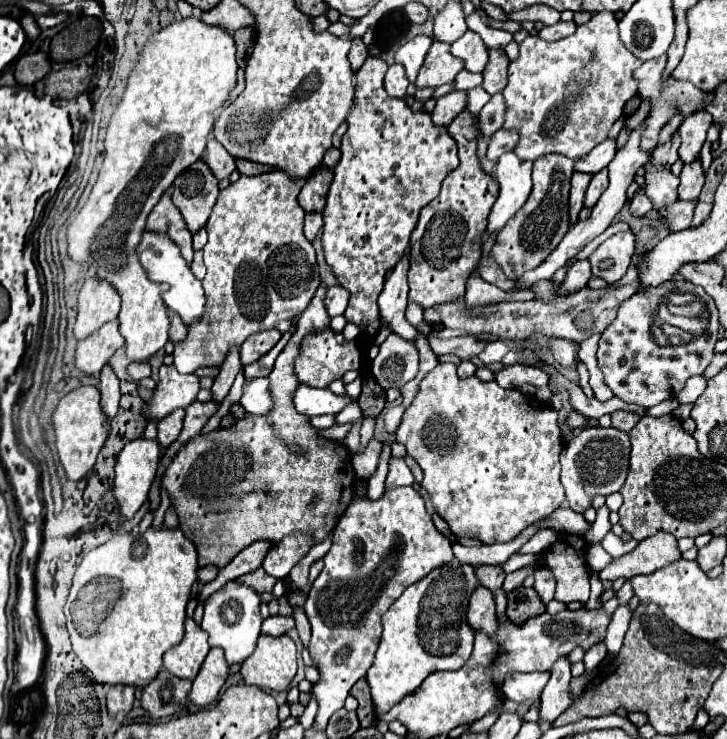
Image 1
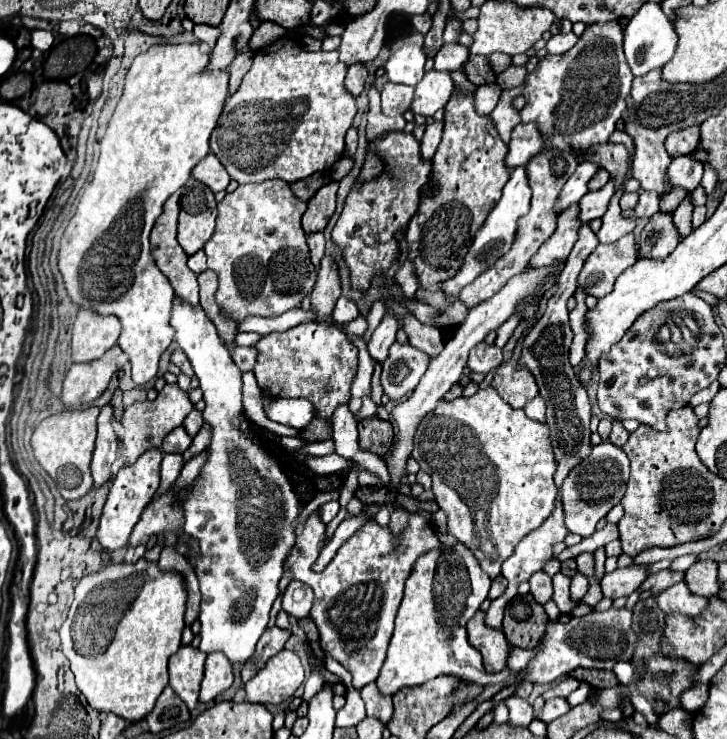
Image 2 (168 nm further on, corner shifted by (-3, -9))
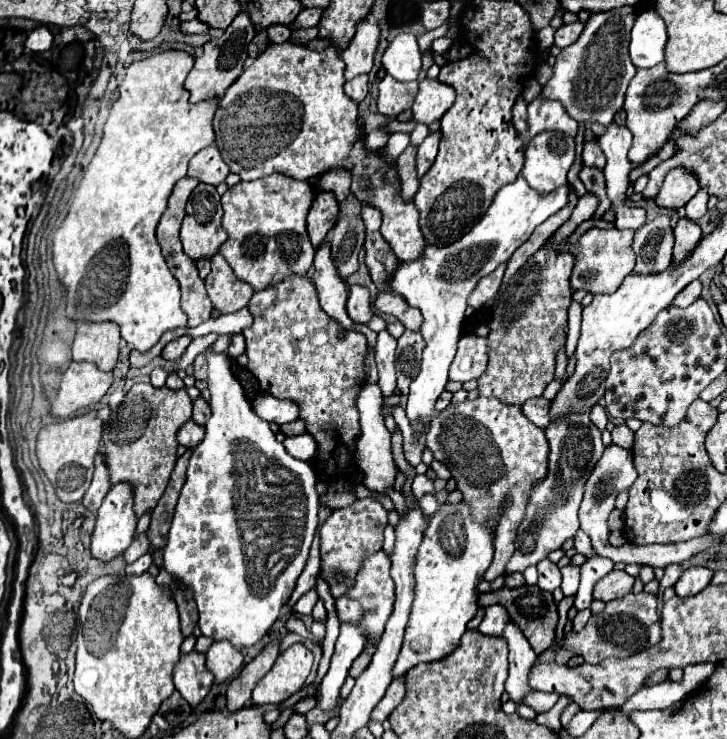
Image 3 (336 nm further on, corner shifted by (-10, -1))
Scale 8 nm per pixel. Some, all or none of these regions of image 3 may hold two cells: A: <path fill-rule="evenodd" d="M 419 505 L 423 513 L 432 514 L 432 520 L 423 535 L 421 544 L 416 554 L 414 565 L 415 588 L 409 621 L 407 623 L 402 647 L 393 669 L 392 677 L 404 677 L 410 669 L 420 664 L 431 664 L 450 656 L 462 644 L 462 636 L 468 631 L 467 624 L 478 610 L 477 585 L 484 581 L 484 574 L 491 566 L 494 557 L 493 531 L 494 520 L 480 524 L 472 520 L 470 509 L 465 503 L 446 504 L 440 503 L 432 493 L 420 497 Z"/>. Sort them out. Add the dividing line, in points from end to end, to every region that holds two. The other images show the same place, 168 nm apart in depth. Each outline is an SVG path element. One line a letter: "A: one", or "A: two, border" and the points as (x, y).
A: one

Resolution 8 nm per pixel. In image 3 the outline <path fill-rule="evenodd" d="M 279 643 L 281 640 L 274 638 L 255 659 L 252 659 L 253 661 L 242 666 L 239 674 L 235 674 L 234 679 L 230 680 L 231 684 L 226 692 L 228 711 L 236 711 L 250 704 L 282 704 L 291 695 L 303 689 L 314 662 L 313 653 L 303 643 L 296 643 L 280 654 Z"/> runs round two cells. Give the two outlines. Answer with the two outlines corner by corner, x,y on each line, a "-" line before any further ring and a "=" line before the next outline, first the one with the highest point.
274,638
255,659
252,659
253,661
242,666
239,674
235,674
234,679
230,680
231,684
226,692
228,711
236,711
236,709
252,704
252,692
255,685
271,670
280,655
279,643
281,640
=
303,643
291,645
277,657
271,670
252,692
252,704
282,704
305,686
313,665
313,653

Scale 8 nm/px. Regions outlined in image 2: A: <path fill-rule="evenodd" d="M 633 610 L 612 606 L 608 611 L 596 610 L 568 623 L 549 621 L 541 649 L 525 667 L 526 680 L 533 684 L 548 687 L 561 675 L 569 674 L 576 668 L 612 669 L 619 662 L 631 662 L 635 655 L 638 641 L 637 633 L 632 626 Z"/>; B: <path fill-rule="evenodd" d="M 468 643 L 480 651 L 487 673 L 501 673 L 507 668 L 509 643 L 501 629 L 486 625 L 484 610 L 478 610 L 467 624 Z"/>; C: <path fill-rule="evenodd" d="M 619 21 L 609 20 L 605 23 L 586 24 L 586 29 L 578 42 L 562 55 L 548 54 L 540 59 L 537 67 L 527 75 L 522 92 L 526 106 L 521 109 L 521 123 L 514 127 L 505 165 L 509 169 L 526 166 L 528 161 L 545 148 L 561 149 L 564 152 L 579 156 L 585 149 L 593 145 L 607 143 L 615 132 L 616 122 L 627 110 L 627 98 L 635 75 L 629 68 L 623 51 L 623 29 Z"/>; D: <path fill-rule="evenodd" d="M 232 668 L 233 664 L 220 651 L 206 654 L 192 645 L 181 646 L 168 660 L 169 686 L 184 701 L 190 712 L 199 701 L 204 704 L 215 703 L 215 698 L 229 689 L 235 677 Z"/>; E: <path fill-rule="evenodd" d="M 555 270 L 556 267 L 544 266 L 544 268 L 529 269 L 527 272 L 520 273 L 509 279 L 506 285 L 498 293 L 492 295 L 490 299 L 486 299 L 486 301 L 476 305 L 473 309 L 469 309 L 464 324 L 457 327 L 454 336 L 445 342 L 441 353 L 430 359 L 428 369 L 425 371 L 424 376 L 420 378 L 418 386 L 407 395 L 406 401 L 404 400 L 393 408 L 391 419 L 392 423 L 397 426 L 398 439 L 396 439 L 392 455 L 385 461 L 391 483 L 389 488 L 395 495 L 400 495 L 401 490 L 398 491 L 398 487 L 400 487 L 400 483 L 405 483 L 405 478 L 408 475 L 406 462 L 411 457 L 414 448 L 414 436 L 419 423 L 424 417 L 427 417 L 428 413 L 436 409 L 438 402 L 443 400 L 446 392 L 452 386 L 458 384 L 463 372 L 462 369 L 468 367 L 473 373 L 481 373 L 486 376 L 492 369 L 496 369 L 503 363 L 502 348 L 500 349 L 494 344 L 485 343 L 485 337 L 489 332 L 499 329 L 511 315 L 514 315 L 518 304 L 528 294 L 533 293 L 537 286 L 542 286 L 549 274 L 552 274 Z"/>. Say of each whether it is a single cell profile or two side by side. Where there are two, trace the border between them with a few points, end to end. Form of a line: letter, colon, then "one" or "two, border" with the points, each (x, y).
A: one
B: one
C: two, border (521, 123), (531, 121), (547, 137), (544, 144), (545, 147)
D: two, border (207, 654), (204, 660), (203, 676), (200, 681), (199, 700)
E: two, border (483, 341), (481, 340), (470, 351), (465, 366)

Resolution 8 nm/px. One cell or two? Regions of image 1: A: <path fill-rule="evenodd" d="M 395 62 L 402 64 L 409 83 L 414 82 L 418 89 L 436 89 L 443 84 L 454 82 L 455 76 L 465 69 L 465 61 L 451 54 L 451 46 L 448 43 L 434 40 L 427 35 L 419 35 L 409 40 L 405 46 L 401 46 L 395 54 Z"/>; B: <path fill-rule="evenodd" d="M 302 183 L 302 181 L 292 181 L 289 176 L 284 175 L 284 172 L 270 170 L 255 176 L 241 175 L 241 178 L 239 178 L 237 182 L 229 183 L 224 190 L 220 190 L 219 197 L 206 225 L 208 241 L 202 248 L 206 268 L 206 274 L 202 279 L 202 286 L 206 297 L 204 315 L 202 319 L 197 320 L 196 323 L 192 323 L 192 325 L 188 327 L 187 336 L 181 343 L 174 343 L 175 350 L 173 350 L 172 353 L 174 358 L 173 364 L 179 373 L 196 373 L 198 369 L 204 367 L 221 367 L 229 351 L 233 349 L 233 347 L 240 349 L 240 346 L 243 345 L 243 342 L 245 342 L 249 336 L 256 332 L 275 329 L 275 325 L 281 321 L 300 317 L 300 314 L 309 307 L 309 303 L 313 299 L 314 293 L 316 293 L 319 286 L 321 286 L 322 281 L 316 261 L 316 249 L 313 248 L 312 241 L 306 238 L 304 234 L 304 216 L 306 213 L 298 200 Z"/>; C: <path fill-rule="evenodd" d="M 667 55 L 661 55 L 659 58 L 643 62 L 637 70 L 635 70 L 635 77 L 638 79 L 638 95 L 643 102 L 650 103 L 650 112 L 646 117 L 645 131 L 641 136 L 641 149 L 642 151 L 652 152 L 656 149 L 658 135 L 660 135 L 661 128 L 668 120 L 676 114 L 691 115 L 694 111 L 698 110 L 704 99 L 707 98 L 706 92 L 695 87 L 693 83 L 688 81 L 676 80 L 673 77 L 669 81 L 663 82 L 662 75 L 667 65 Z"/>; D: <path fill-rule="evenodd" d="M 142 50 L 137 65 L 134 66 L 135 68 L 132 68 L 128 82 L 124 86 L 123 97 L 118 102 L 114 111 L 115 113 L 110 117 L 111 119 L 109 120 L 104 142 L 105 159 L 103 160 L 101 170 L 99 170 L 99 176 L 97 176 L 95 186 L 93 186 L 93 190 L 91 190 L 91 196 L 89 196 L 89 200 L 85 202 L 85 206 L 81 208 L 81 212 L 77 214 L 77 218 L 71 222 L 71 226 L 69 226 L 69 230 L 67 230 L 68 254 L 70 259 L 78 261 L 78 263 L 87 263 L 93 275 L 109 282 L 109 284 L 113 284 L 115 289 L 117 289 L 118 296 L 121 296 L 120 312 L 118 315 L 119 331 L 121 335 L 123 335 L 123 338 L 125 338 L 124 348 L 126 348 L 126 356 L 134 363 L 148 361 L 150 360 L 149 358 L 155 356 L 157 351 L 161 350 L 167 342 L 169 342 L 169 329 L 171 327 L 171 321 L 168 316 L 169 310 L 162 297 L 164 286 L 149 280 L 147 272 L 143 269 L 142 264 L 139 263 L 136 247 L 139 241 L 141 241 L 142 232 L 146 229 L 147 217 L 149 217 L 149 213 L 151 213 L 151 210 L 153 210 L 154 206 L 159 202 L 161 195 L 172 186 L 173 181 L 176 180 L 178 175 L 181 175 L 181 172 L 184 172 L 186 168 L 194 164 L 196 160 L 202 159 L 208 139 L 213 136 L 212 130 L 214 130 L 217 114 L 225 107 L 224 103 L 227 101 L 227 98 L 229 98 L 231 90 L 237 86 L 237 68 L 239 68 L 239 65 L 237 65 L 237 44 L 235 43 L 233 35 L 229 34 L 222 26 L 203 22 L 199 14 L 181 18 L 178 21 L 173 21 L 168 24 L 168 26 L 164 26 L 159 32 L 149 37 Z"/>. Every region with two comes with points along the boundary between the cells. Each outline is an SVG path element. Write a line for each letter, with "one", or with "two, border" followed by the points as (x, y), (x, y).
A: two, border (434, 40), (425, 54), (414, 81)
B: one
C: one
D: one

